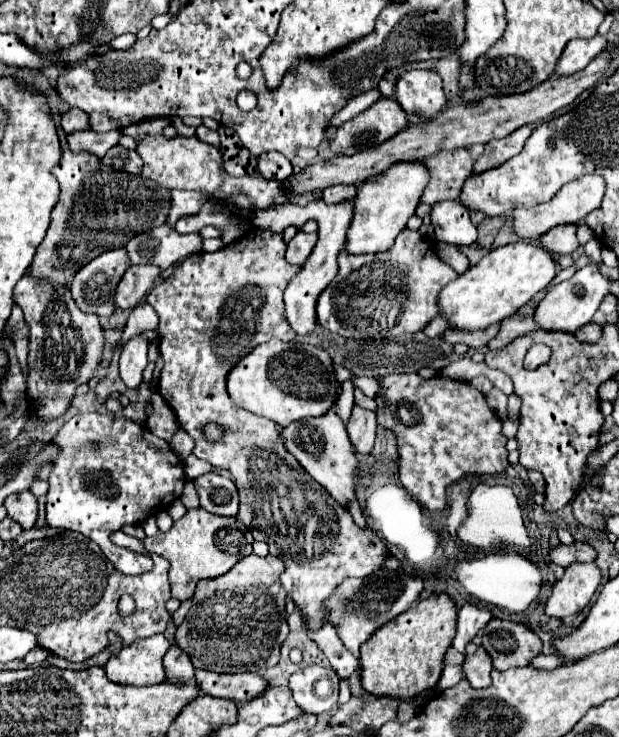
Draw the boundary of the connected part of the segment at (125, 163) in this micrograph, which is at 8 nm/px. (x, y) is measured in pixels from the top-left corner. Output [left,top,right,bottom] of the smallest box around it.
[103,146,143,174]

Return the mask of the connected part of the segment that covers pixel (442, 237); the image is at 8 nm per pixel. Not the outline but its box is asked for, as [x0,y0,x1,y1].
[431,200,477,248]

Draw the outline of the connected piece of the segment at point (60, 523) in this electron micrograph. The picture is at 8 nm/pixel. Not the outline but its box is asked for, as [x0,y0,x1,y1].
[47,414,185,574]

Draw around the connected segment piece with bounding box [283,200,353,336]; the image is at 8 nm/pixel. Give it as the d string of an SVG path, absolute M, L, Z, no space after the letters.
M315 200L307 206L301 206L301 216L311 216L313 220L319 222L319 240L313 250L313 256L307 258L307 262L301 266L301 272L297 272L295 278L289 282L283 302L287 298L287 302L285 302L287 322L299 336L305 336L305 334L313 332L313 328L317 326L315 308L317 308L317 298L319 298L321 290L325 290L325 286L329 286L329 282L337 274L337 254L343 250L343 244L345 244L345 232L349 228L349 222L353 216L353 202L343 202L343 204L331 206L331 204L325 204L323 200Z

